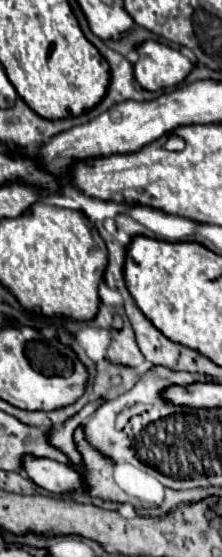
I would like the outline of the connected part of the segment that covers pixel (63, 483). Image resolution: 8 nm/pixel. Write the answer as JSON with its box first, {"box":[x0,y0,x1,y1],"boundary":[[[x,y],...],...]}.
{"box":[22,454,84,494],"boundary":[[[24,454],[22,470],[30,476],[30,480],[36,486],[52,494],[64,494],[70,488],[84,490],[84,482],[80,480],[80,476],[76,476],[76,470],[48,458],[36,458],[32,454]]]}

